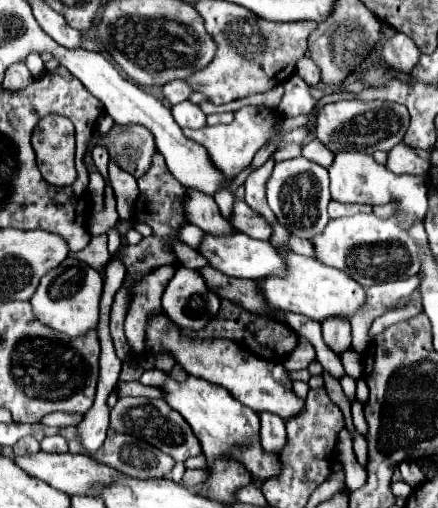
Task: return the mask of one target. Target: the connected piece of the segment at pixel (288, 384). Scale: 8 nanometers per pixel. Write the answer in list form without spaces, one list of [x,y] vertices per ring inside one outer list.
[[[154,315],[146,329],[146,347],[154,353],[170,353],[190,375],[224,387],[236,401],[256,413],[270,411],[288,421],[304,409],[304,399],[292,391],[292,379],[280,361],[272,363],[268,359],[256,357],[234,341],[216,339],[212,343],[200,343],[200,339],[188,339],[180,335],[180,329],[168,317]]]

